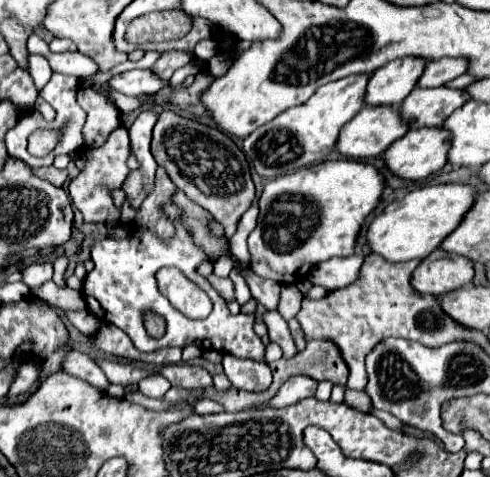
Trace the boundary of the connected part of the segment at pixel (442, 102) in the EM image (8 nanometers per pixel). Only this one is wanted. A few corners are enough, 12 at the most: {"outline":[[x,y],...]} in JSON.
{"outline":[[416,87],[400,111],[410,129],[440,127],[470,101],[460,89]]}

